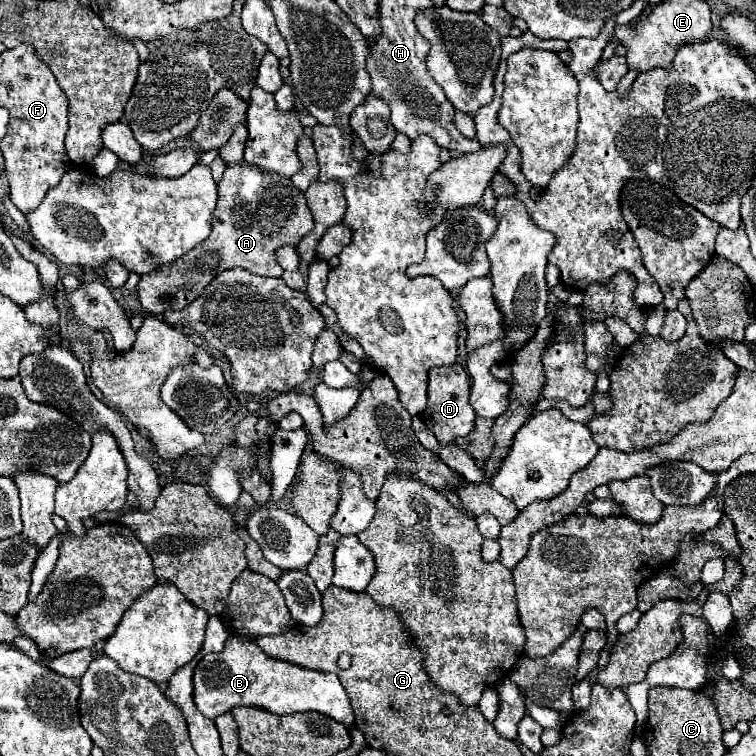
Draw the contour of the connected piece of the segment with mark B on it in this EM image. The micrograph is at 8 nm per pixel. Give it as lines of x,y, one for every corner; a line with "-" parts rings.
228,637
226,647
218,653
208,653
200,659
194,671
194,703
196,709
208,719
232,711
238,705
262,707
276,715
298,711
318,711
346,727
352,727
354,713
348,695
334,673
310,671
280,659
270,659
262,653
256,641

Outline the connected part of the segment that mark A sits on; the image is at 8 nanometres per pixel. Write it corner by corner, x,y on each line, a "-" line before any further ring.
228,165
218,183
218,203
212,217
210,237
188,251
180,261
142,275
138,283
140,305
154,315
168,309
184,309
204,293
204,287
222,271
242,267
256,275
280,278
284,270
277,263
276,251
298,241
312,229
314,221
306,205
304,193
298,191
288,177
264,173
252,165

